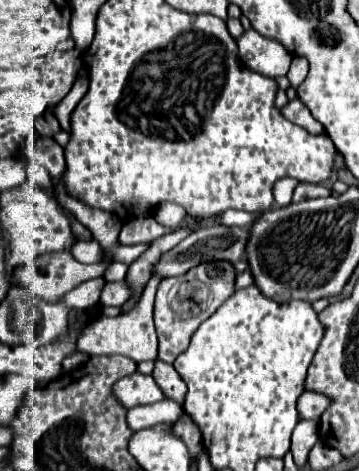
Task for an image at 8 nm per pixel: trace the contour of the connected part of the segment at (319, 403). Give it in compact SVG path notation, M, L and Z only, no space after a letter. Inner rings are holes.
M303 392L297 400L297 410L301 412L301 418L305 420L319 420L321 414L331 406L331 398L321 392Z

